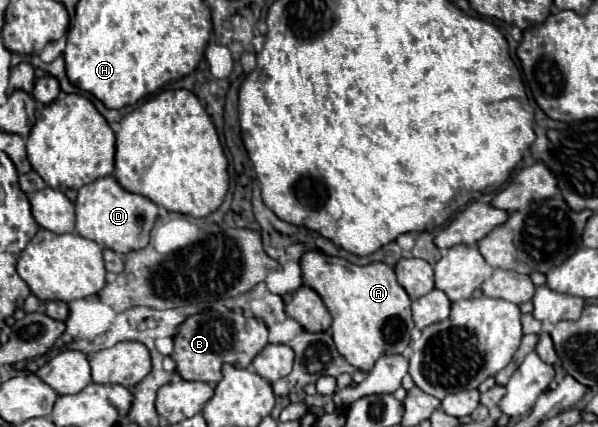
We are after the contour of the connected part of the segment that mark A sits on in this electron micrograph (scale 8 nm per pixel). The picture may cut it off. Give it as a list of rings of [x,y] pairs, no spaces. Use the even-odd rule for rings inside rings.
[[[307,252],[303,254],[301,270],[303,282],[321,296],[331,312],[335,346],[351,366],[369,372],[379,356],[403,354],[411,342],[411,330],[415,328],[415,322],[411,316],[411,298],[397,282],[391,266],[383,262],[355,266],[343,258]]]

